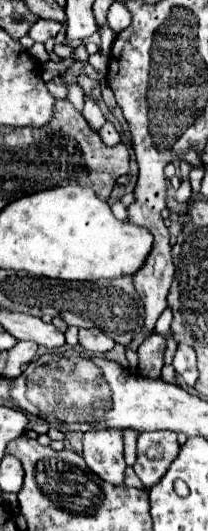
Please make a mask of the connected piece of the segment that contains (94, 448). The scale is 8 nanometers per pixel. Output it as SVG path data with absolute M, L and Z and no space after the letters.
M89 430L83 436L83 458L87 466L105 482L125 486L123 436L119 430Z

